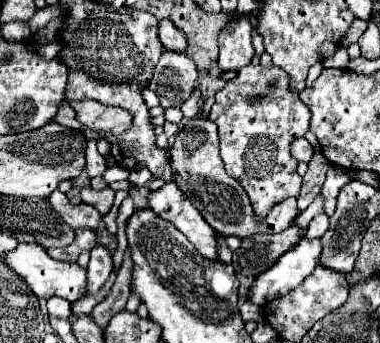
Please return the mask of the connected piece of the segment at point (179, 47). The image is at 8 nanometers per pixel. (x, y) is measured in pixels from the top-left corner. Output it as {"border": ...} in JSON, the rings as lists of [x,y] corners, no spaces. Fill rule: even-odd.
{"border":[[[163,18],[159,20],[159,38],[161,38],[161,44],[165,46],[165,50],[175,50],[175,52],[185,52],[187,48],[187,38],[185,34],[175,28],[169,18]]]}

